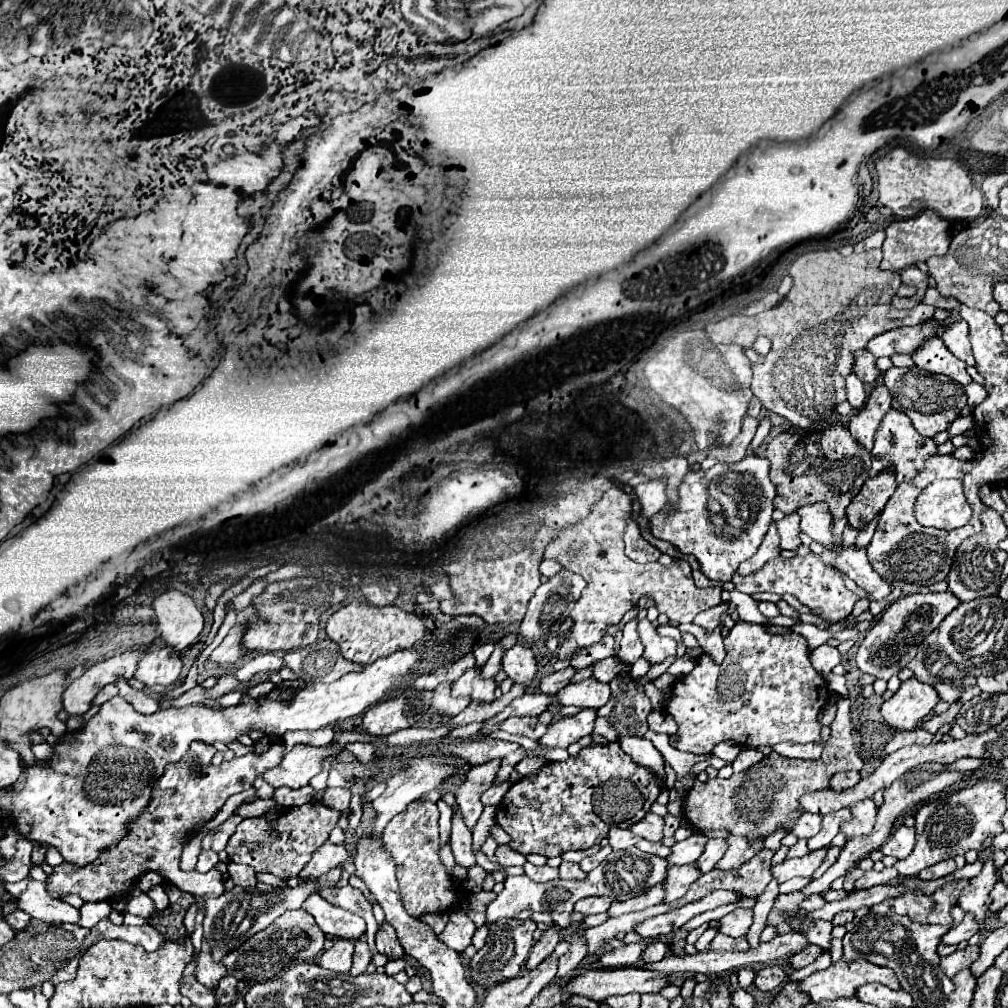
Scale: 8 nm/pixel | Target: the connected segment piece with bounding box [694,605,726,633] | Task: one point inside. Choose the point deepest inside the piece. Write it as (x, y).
(708, 620)

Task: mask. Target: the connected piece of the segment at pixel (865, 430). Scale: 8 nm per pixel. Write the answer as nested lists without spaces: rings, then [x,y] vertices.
[[[884,385],[872,387],[864,409],[860,413],[856,413],[848,423],[848,431],[852,433],[852,437],[858,441],[858,445],[862,449],[872,451],[876,429],[880,427],[884,415],[890,411],[890,407],[892,407],[890,391]]]

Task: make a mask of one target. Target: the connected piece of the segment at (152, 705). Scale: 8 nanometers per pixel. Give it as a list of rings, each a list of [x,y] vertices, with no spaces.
[[[118,679],[116,685],[118,685],[118,689],[120,689],[120,695],[122,695],[126,701],[130,701],[130,703],[134,705],[134,709],[140,711],[142,715],[150,715],[150,713],[158,711],[160,705],[158,705],[154,699],[150,699],[144,691],[132,689],[124,679]]]

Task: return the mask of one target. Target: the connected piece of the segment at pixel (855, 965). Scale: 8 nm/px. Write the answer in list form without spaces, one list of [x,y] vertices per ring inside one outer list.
[[[858,959],[852,963],[840,961],[832,963],[824,971],[816,971],[804,981],[800,981],[800,991],[808,993],[814,1003],[822,999],[840,999],[840,997],[854,997],[856,987],[864,983],[882,983],[890,989],[900,989],[894,971],[874,965],[866,959]]]

